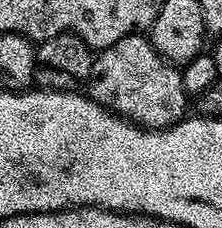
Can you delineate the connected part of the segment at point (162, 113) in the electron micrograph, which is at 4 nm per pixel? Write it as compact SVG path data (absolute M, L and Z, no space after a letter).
M142 34L120 38L120 42L112 42L112 46L101 49L95 55L88 95L97 104L109 108L114 115L149 129L168 128L188 112L188 93L182 85L181 71L164 59Z

